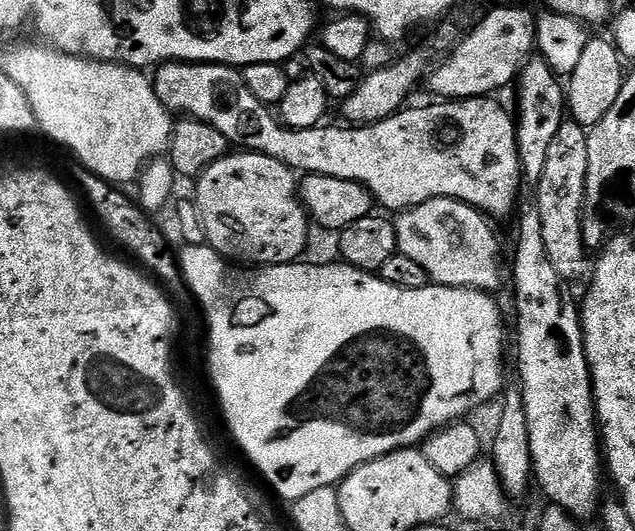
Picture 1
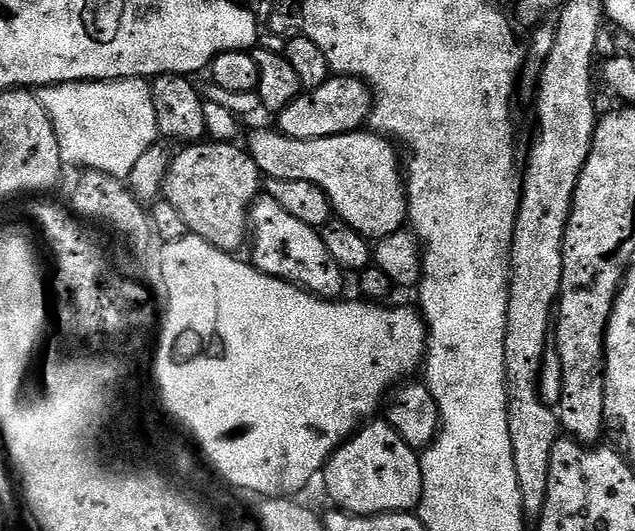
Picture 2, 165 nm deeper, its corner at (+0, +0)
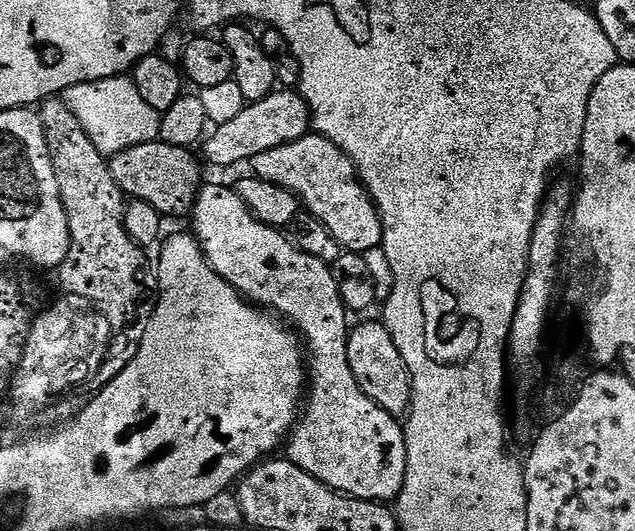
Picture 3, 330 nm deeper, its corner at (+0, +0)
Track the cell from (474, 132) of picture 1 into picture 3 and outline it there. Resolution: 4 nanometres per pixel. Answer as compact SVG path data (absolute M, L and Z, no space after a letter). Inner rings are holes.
M309 134L274 150L266 150L250 162L250 172L296 195L301 205L330 230L343 251L363 254L383 245L384 227L380 215L367 188L360 183L354 162L324 136Z

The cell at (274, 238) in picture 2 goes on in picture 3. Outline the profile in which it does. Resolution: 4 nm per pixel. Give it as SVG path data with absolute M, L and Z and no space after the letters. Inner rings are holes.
M205 183L196 194L190 220L193 220L191 231L199 242L200 249L204 251L208 265L225 282L234 286L234 290L238 290L245 300L257 306L267 306L273 313L283 317L299 333L306 345L306 352L310 357L310 387L306 392L306 407L299 413L286 440L287 459L306 470L306 474L318 478L344 496L352 496L355 500L395 501L396 495L402 490L402 482L406 482L404 429L397 417L382 410L378 402L362 394L358 378L354 378L354 370L350 370L350 313L344 306L344 299L329 261L314 258L314 254L306 254L306 250L302 250L292 241L291 235L262 223L232 186L227 188L224 184Z

